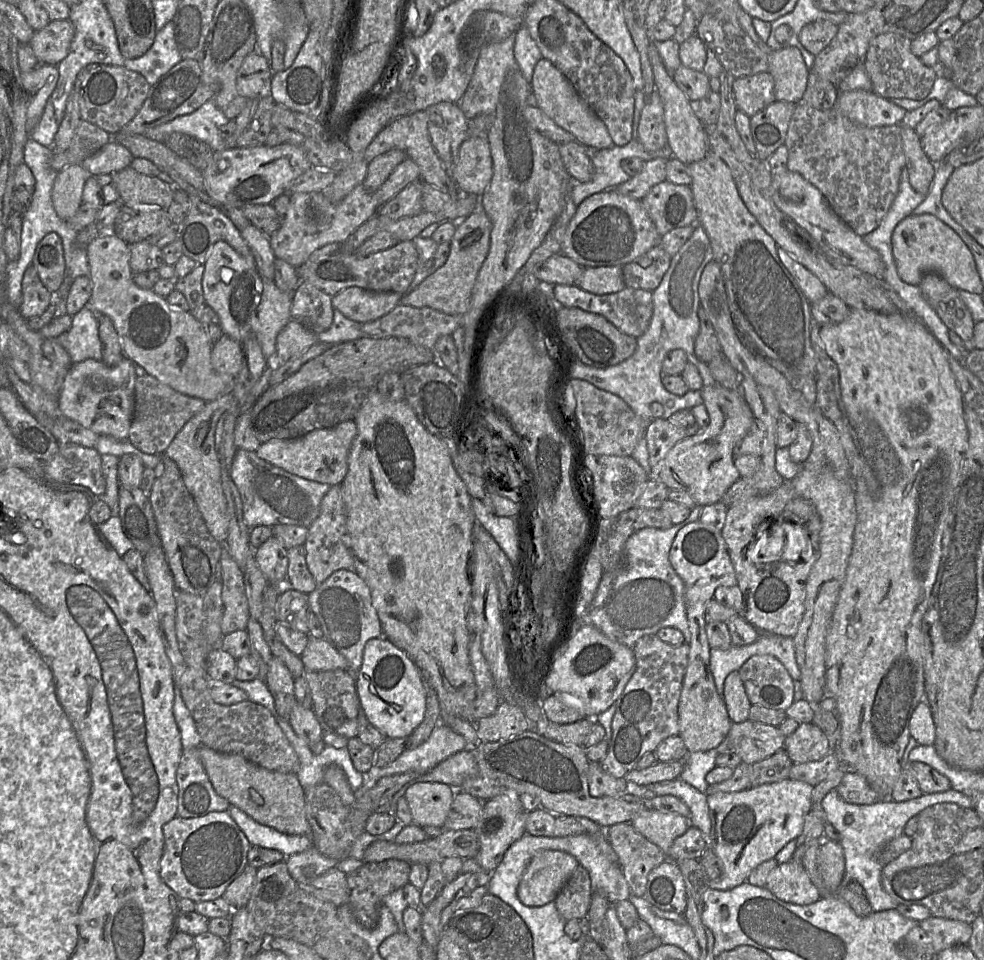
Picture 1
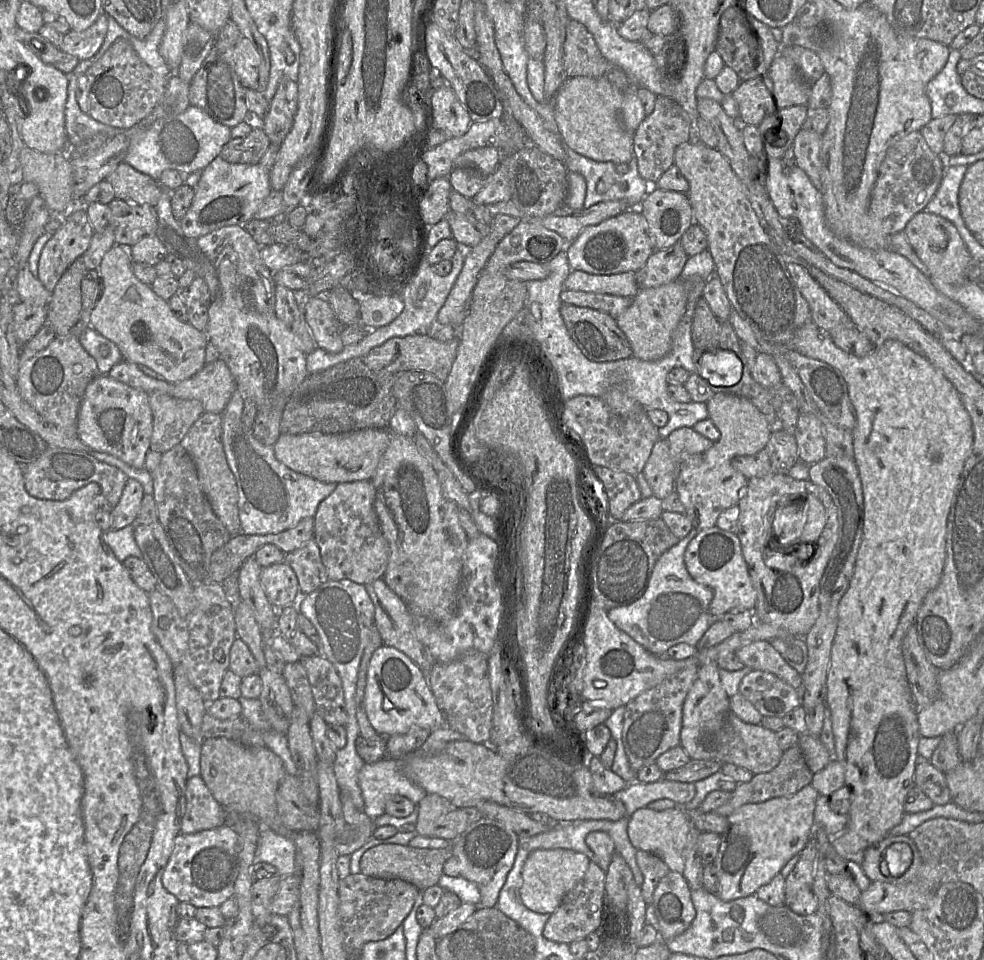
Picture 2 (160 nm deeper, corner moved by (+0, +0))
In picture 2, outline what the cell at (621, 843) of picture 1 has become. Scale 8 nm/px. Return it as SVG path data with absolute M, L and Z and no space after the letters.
M637 850L636 862L643 875L642 896L647 905L652 905L655 888L670 869L660 857L642 850Z

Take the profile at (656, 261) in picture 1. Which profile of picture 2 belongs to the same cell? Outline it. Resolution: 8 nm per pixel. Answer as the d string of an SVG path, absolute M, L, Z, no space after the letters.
M679 242L666 249L654 250L645 265L635 272L639 290L659 287L678 279L688 258Z

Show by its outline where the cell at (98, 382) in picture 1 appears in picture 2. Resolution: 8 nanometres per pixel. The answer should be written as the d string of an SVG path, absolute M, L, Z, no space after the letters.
M106 374L94 378L86 387L79 412L77 434L89 448L110 454L136 468L145 468L153 433L149 394L130 387Z

